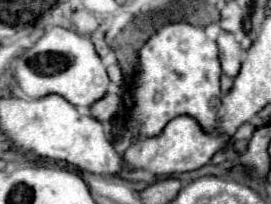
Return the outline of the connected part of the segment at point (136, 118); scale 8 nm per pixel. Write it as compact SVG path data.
M187 22L167 23L143 44L139 62L137 86L133 90L135 108L129 122L129 126L137 130L135 138L159 134L159 130L163 130L171 118L181 114L197 118L203 130L211 130L211 126L215 126L217 112L209 104L213 98L221 98L221 64L217 56L217 44L205 36L203 28L191 26Z

